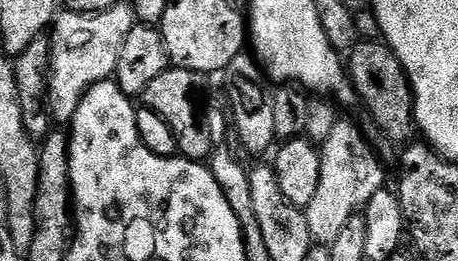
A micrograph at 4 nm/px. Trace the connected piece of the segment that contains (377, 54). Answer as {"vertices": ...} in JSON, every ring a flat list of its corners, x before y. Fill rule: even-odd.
{"vertices":[[358,41,347,58,347,78,353,81,354,92,361,97,366,112,373,117,378,132,387,141,400,144,414,141,413,90,409,86,409,79,405,77,405,71,384,41]]}

